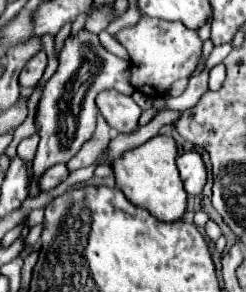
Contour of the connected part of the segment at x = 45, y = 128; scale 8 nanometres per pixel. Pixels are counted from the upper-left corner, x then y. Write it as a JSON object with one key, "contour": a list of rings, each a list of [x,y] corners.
{"contour":[[[80,30],[78,36],[66,38],[64,50],[60,52],[60,64],[56,74],[48,80],[42,90],[38,104],[38,126],[40,126],[40,144],[32,162],[32,184],[28,196],[34,198],[40,194],[38,180],[54,164],[68,162],[80,146],[92,136],[96,128],[96,94],[110,86],[130,86],[128,82],[128,62],[116,58],[100,46],[98,36]]]}

